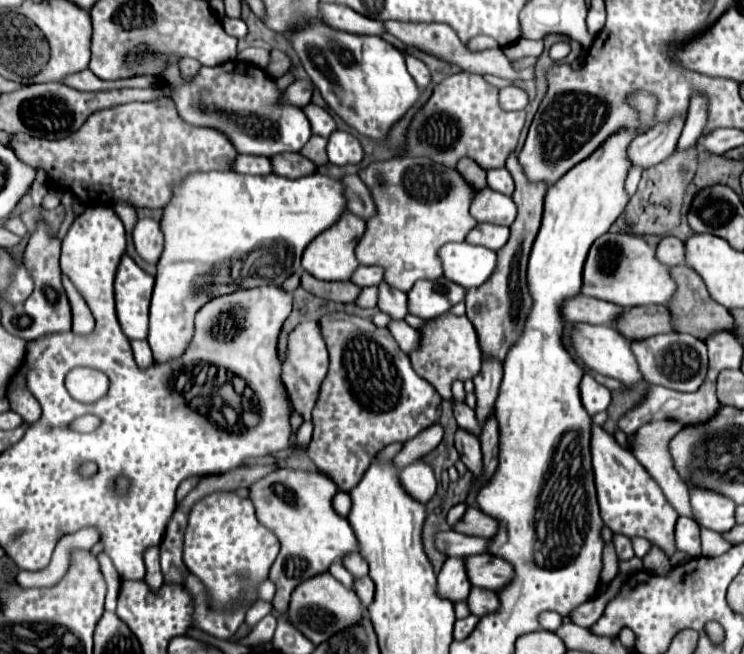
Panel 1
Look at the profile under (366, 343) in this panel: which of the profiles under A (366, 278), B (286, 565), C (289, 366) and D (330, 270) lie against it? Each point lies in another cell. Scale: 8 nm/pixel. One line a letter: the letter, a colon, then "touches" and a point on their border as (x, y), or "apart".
A: apart
B: touches (330, 478)
C: touches (327, 367)
D: apart

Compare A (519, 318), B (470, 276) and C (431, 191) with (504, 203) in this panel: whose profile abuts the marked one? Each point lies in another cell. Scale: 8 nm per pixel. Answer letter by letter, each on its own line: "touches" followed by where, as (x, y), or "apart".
A: touches (515, 209)
B: apart
C: touches (469, 209)

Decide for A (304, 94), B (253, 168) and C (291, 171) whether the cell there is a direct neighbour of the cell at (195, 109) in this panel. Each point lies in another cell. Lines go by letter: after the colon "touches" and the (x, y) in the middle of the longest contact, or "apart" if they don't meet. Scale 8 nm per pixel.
A: touches (287, 102)
B: touches (254, 154)
C: touches (284, 152)

